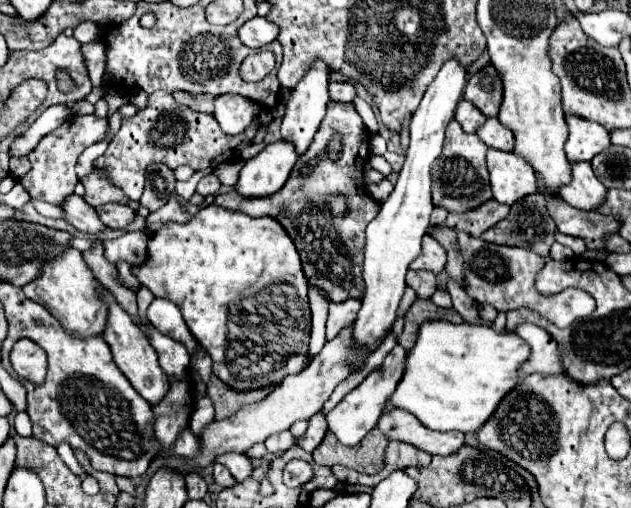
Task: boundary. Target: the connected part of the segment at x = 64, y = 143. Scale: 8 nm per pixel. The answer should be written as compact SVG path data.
M73 114L69 120L65 120L57 130L47 134L39 146L29 154L31 170L19 178L21 186L31 194L31 198L39 198L51 204L61 204L65 196L74 193L74 188L79 180L75 174L75 164L79 154L95 142L103 142L109 134L109 120L97 118L97 116L77 116Z

